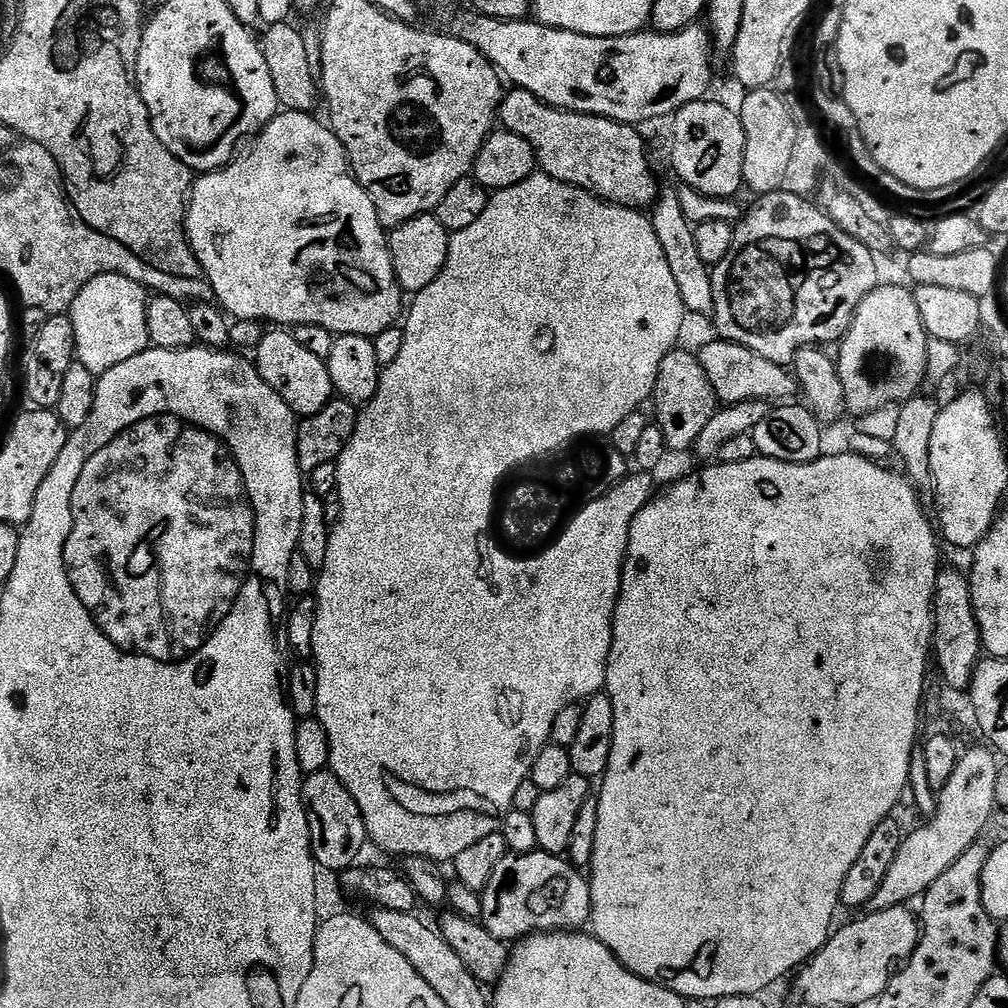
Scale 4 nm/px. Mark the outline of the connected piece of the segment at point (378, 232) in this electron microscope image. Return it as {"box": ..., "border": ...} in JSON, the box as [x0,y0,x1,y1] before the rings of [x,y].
{"box":[184,111,406,338],"border":[[[281,111],[247,145],[248,153],[244,157],[241,155],[233,159],[232,163],[218,169],[217,172],[197,175],[188,197],[184,228],[188,231],[188,241],[200,263],[203,279],[207,280],[208,285],[214,290],[219,307],[229,317],[237,316],[240,320],[269,320],[272,323],[269,325],[272,326],[317,324],[326,326],[326,330],[330,330],[336,336],[374,338],[382,334],[382,330],[397,327],[406,308],[406,296],[394,274],[392,255],[388,249],[389,233],[378,218],[378,210],[374,210],[370,194],[350,171],[348,153],[344,151],[340,139],[333,134],[327,123],[319,124],[316,118],[315,115],[306,112]]]}

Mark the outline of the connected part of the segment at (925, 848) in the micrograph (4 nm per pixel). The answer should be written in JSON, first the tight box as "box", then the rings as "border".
{"box":[871,747,998,909],"border":[[[983,747],[972,748],[961,755],[954,766],[954,774],[950,774],[950,782],[946,782],[938,794],[936,813],[927,817],[921,828],[905,835],[882,886],[878,886],[878,894],[874,894],[871,902],[873,909],[899,908],[912,902],[908,900],[919,901],[930,886],[938,882],[938,877],[946,874],[946,870],[950,870],[950,866],[954,866],[966,850],[977,844],[984,827],[993,823],[997,811],[994,778],[998,778],[998,760],[991,747]]]}

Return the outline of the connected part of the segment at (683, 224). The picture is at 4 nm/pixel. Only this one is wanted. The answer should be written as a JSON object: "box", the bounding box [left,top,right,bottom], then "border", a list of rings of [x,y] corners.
{"box":[650,191,714,318],"border":[[[661,191],[655,204],[650,209],[650,219],[654,226],[654,234],[658,234],[658,242],[666,254],[666,262],[674,274],[674,283],[678,286],[678,294],[682,294],[682,302],[689,313],[697,312],[705,318],[711,317],[714,306],[714,286],[710,265],[702,262],[698,255],[698,246],[694,243],[696,233],[694,225],[682,214],[682,202],[678,202],[676,192]]]}

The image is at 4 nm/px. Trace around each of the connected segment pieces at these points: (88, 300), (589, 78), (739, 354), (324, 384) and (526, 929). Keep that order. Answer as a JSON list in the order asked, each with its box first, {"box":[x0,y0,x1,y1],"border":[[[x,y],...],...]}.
[{"box":[70,272,150,378],"border":[[[104,272],[98,278],[86,282],[86,286],[80,291],[78,298],[74,298],[70,315],[72,317],[72,325],[74,326],[74,338],[76,339],[76,360],[82,366],[86,366],[86,370],[90,370],[93,376],[97,378],[103,376],[104,373],[109,372],[111,368],[118,366],[118,362],[126,362],[126,358],[134,358],[137,354],[144,351],[145,348],[149,347],[150,341],[148,331],[146,330],[146,314],[144,313],[146,304],[143,299],[140,301],[140,295],[142,295],[140,285],[135,284],[130,278],[122,278],[118,272]]]},{"box":[451,10,714,126],"border":[[[467,10],[456,21],[453,22],[451,31],[460,40],[465,40],[470,46],[474,46],[484,55],[488,61],[492,63],[492,67],[500,73],[505,81],[509,80],[509,85],[526,90],[530,94],[534,94],[534,98],[538,98],[543,104],[549,108],[563,108],[565,112],[581,112],[582,114],[590,114],[591,116],[601,116],[602,118],[610,118],[614,122],[622,122],[633,126],[641,126],[647,120],[660,120],[663,116],[671,117],[679,108],[684,108],[690,102],[698,102],[705,99],[709,95],[708,87],[712,84],[712,56],[714,57],[714,49],[712,47],[712,37],[709,29],[703,23],[697,22],[686,26],[677,32],[657,32],[655,30],[641,30],[630,34],[629,36],[587,36],[586,34],[578,34],[570,30],[562,30],[561,28],[551,28],[539,22],[533,22],[531,19],[522,20],[499,20],[498,18],[490,18],[482,15],[481,12],[475,10]]]},{"box":[698,338,797,405],"border":[[[712,338],[709,344],[698,348],[698,355],[702,370],[706,370],[706,378],[710,378],[710,386],[714,386],[714,394],[721,405],[737,404],[747,400],[784,402],[795,397],[792,395],[797,395],[795,375],[785,365],[770,362],[762,358],[762,354],[754,354],[754,350],[746,346]]]},{"box":[254,330,334,417],"border":[[[268,330],[264,337],[256,344],[256,356],[254,363],[258,374],[286,406],[295,412],[297,417],[313,416],[318,414],[334,399],[334,389],[330,370],[322,358],[310,354],[301,344],[295,334],[288,330]]]},{"box":[479,850,592,942],"border":[[[539,850],[530,854],[504,856],[502,862],[494,866],[494,874],[490,874],[490,882],[486,882],[484,891],[480,893],[480,901],[482,914],[479,923],[490,934],[494,934],[494,938],[505,942],[519,942],[537,932],[580,930],[592,918],[592,886],[589,877],[564,856],[551,856],[549,852]]]}]

